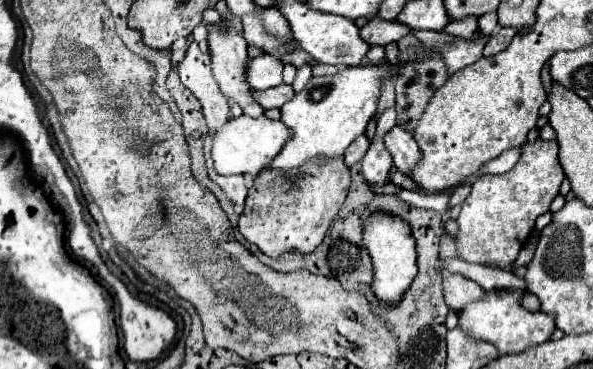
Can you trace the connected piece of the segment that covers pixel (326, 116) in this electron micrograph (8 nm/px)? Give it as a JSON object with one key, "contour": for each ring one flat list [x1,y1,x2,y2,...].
{"contour":[[410,46,406,50,398,52,398,62,390,64,388,58,384,58,378,64,360,64,356,68,342,68,334,76,322,76,322,78,310,78,308,88,298,92,288,104,284,104,282,122,294,130,294,138,282,148,282,152,272,160,270,168,276,168,280,172,288,172,308,158,314,156,326,156,334,158,344,154,344,150,356,140,356,136,366,132,368,122,372,120,378,98,382,94,382,86,386,80,394,80,404,68,404,64,416,64,420,60,432,60,432,56,440,56,440,52,432,46]]}

